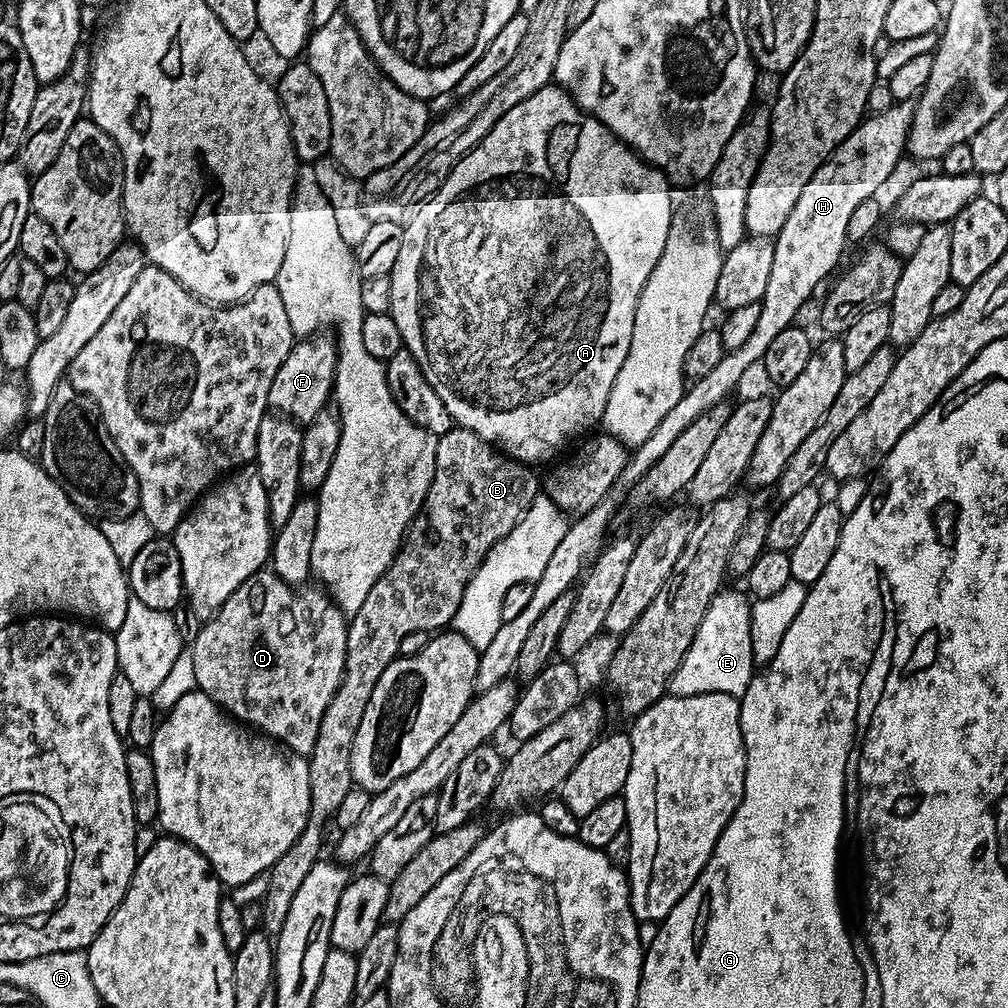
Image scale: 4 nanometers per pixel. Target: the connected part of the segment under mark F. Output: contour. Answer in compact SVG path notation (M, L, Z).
M317 330L293 343L286 362L278 366L278 374L274 374L274 383L270 386L269 409L295 420L301 426L314 422L314 414L329 407L334 396L338 344L331 335L323 336L322 333Z

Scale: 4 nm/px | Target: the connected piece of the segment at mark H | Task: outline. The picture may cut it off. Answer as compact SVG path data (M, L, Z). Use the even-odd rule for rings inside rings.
M895 101L886 111L873 113L860 122L850 135L832 152L826 163L815 171L801 197L798 198L782 230L775 236L774 261L770 270L769 285L760 300L760 310L754 331L746 338L745 345L724 354L712 373L693 381L674 409L662 418L646 442L631 453L621 476L628 486L644 476L646 470L658 462L671 443L698 415L729 399L730 392L739 384L744 374L763 359L775 335L791 327L798 310L813 294L816 286L837 266L843 248L847 247L847 223L859 203L873 199L893 174L902 154L905 155L909 128L913 124L915 101Z

